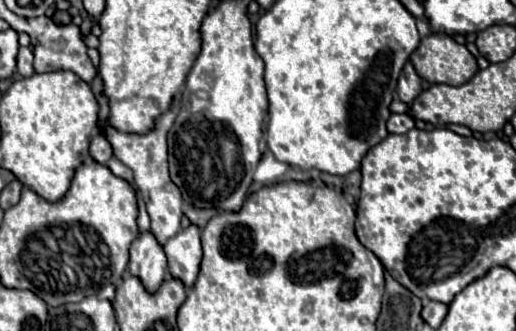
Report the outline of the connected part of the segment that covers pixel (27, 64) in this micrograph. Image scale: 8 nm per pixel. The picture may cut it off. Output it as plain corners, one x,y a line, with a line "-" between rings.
19,47
19,55
17,55
17,73
21,77
29,77
33,75
33,53
27,47

